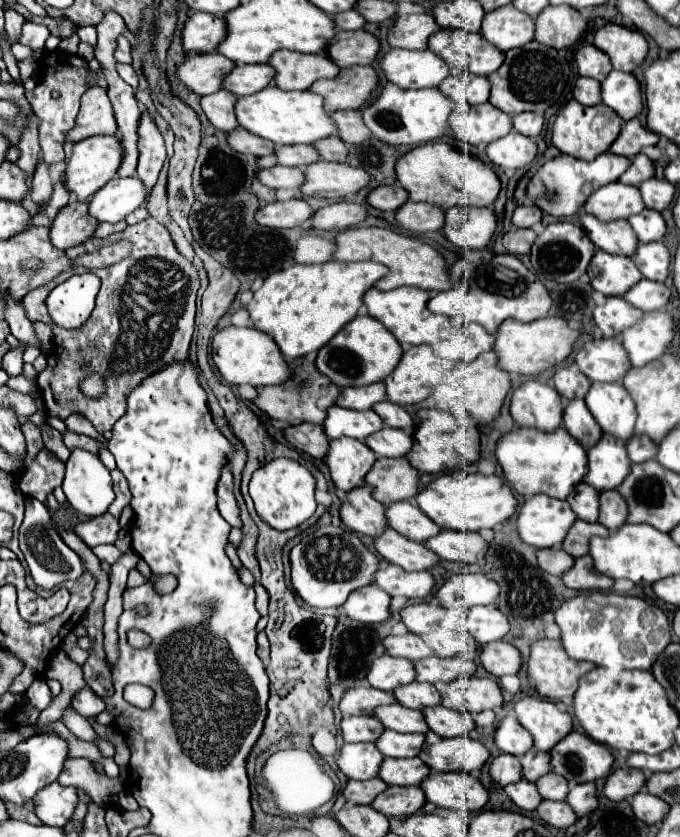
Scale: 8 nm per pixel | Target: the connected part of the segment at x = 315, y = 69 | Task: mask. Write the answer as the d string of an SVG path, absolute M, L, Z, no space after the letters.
M276 51L270 59L270 65L276 69L276 85L280 89L310 89L310 85L322 77L334 79L340 73L340 67L326 55L304 55L294 51Z

